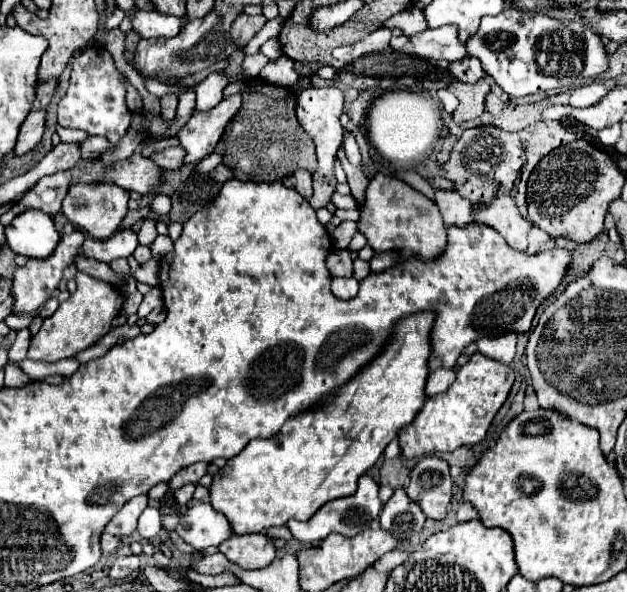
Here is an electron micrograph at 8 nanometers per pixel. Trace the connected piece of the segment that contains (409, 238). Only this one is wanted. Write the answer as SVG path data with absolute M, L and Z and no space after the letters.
M376 174L364 192L360 208L358 232L362 232L374 252L398 252L400 262L418 256L420 260L434 260L446 248L446 224L438 206L428 196L416 192L402 180Z

